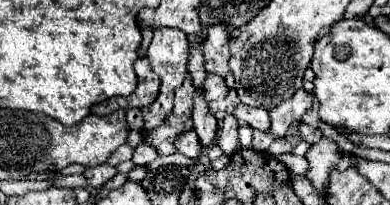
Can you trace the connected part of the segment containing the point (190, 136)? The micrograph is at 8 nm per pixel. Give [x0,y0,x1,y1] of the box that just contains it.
[176,131,202,159]

